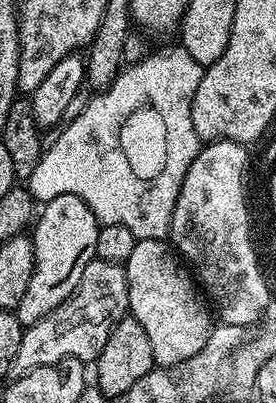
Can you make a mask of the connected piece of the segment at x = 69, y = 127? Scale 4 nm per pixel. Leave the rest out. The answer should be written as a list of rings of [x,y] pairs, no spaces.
[[[181,48],[175,50],[175,54],[154,54],[151,58],[146,58],[143,62],[136,63],[135,66],[127,65],[122,73],[116,76],[116,80],[108,89],[95,93],[91,97],[90,102],[80,113],[80,116],[67,121],[61,127],[61,130],[63,129],[62,135],[50,147],[48,145],[45,147],[39,162],[36,164],[35,171],[32,172],[28,181],[30,197],[34,199],[35,203],[45,204],[61,194],[80,196],[80,200],[84,200],[84,204],[88,204],[88,208],[92,208],[96,220],[103,226],[120,224],[124,228],[128,228],[128,232],[132,232],[135,239],[165,239],[169,235],[172,212],[176,208],[176,200],[180,196],[180,188],[184,184],[184,176],[200,149],[200,139],[196,136],[196,128],[192,128],[192,100],[202,79],[202,71],[204,69],[200,64],[196,64],[196,60],[192,60],[192,56],[188,56],[185,50]]]

